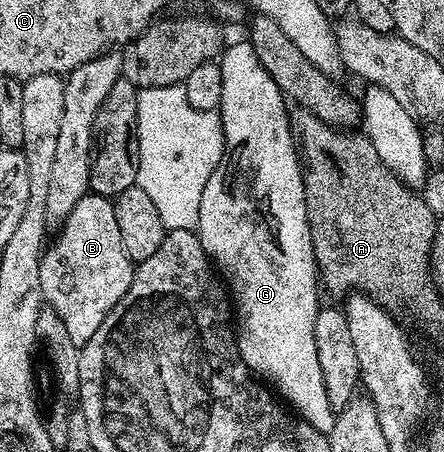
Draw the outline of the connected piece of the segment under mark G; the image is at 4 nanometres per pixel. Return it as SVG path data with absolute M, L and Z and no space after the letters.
M243 39L243 41L239 41L236 45L231 45L226 49L227 46L222 50L217 61L221 71L221 103L217 112L223 124L223 157L217 163L213 175L209 175L209 183L205 183L205 191L201 191L201 211L199 212L199 227L197 230L199 242L204 251L207 252L207 258L211 260L211 264L217 270L218 276L222 278L226 288L229 290L229 297L233 302L233 313L237 318L239 353L242 355L244 363L251 368L251 372L255 374L256 378L266 382L302 420L309 422L313 427L317 427L317 431L330 435L335 426L337 413L336 410L332 409L328 396L325 395L325 379L321 379L321 365L317 363L317 343L313 339L313 323L317 323L317 315L321 308L321 302L319 302L321 282L319 268L315 266L311 228L307 218L305 169L301 164L297 139L291 134L289 105L282 91L277 87L275 80L269 75L269 71L261 63L261 59L257 59L257 51L253 51L250 40Z

